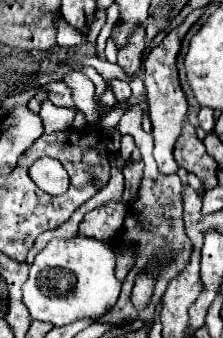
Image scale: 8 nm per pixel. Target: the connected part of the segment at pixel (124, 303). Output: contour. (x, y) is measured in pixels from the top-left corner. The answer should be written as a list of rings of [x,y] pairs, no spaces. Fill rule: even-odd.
[[[146,103],[138,105],[138,107],[132,107],[130,111],[126,111],[123,114],[119,123],[116,125],[117,130],[122,135],[128,134],[134,137],[134,141],[136,141],[140,153],[142,153],[142,161],[144,161],[144,177],[142,177],[138,199],[128,207],[128,217],[124,219],[124,225],[122,225],[122,229],[118,233],[118,239],[114,243],[116,247],[128,245],[128,243],[138,243],[138,247],[136,247],[136,255],[138,255],[136,257],[136,265],[130,269],[130,273],[128,273],[124,285],[122,285],[122,293],[120,293],[120,297],[118,297],[116,305],[114,305],[116,309],[120,309],[116,313],[116,319],[120,319],[120,321],[122,319],[144,319],[144,321],[152,321],[154,319],[154,307],[162,299],[168,281],[172,277],[176,277],[176,273],[180,269],[184,269],[184,265],[188,263],[190,251],[192,251],[192,245],[190,245],[190,239],[184,233],[184,221],[182,221],[182,185],[180,185],[180,177],[178,175],[162,175],[162,173],[158,173],[156,161],[152,157],[154,139],[152,139],[150,133],[144,133],[142,131],[142,113],[144,113],[144,107],[146,107]],[[152,259],[158,259],[164,268],[158,269],[158,273],[156,273],[154,293],[152,293],[150,303],[142,311],[138,311],[132,305],[132,301],[130,301],[132,287],[134,287],[134,281],[136,281],[138,274],[150,269]],[[160,259],[170,259],[170,261]]]

